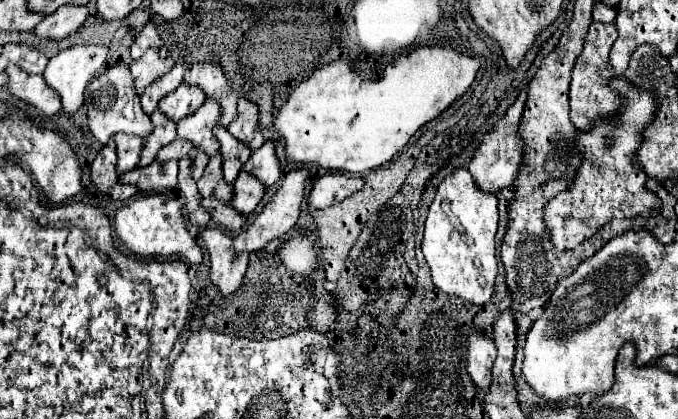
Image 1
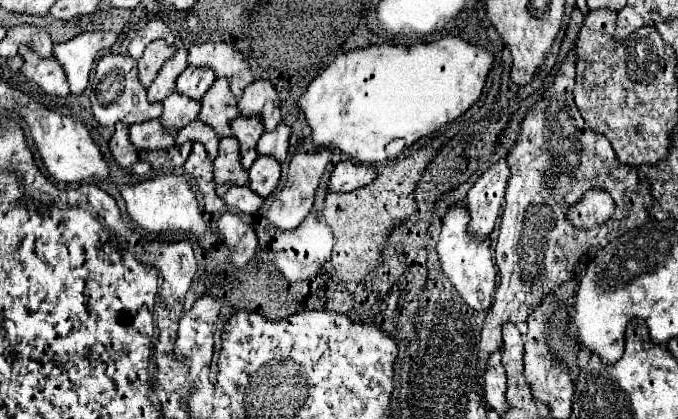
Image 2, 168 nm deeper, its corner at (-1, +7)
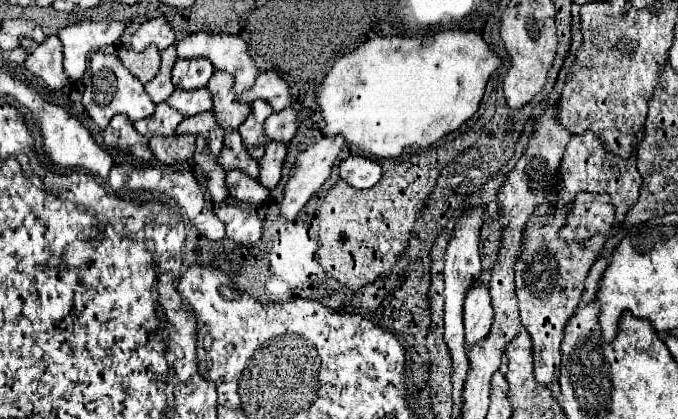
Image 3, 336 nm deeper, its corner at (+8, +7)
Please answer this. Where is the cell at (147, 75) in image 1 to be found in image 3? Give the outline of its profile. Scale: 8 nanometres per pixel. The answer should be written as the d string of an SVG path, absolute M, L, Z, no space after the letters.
M150 44L146 50L142 50L142 52L134 52L134 50L120 50L118 52L118 56L120 56L120 60L122 60L122 64L142 82L142 84L146 84L146 82L150 82L154 76L156 76L156 72L158 72L158 66L160 66L160 50L154 46L154 44Z

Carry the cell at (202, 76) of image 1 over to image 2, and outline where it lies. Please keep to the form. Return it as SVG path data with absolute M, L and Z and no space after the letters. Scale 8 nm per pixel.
M225 42L193 44L189 48L187 60L191 66L207 66L215 70L217 78L227 78L231 82L231 90L235 98L241 98L245 86L255 80L241 52L237 52L231 44Z

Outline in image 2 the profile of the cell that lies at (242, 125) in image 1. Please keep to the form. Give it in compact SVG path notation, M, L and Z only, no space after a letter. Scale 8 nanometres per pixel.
M267 80L251 82L243 98L239 100L239 110L245 116L261 116L265 130L273 130L281 122L281 108L279 108L279 94Z

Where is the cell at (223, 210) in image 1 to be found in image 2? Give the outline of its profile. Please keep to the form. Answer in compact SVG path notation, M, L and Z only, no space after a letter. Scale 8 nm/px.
M221 184L217 186L217 194L227 202L231 210L237 210L243 214L255 214L263 204L263 198L257 196L249 186Z

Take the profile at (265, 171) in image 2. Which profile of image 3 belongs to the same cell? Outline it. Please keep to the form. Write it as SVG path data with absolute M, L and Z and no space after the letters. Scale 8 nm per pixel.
M270 142L270 144L266 146L264 156L260 158L260 176L258 176L258 182L260 182L264 188L272 190L272 188L278 184L284 158L286 158L286 144Z

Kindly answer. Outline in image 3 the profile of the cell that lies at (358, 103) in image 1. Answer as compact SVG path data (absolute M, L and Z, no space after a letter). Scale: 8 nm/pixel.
M444 30L434 34L430 42L402 36L368 40L354 52L340 56L324 78L324 84L316 88L316 102L326 124L324 134L340 134L350 146L366 150L378 158L400 156L404 148L428 146L474 116L484 96L486 82L500 64L502 60L488 48L482 36L474 32Z

